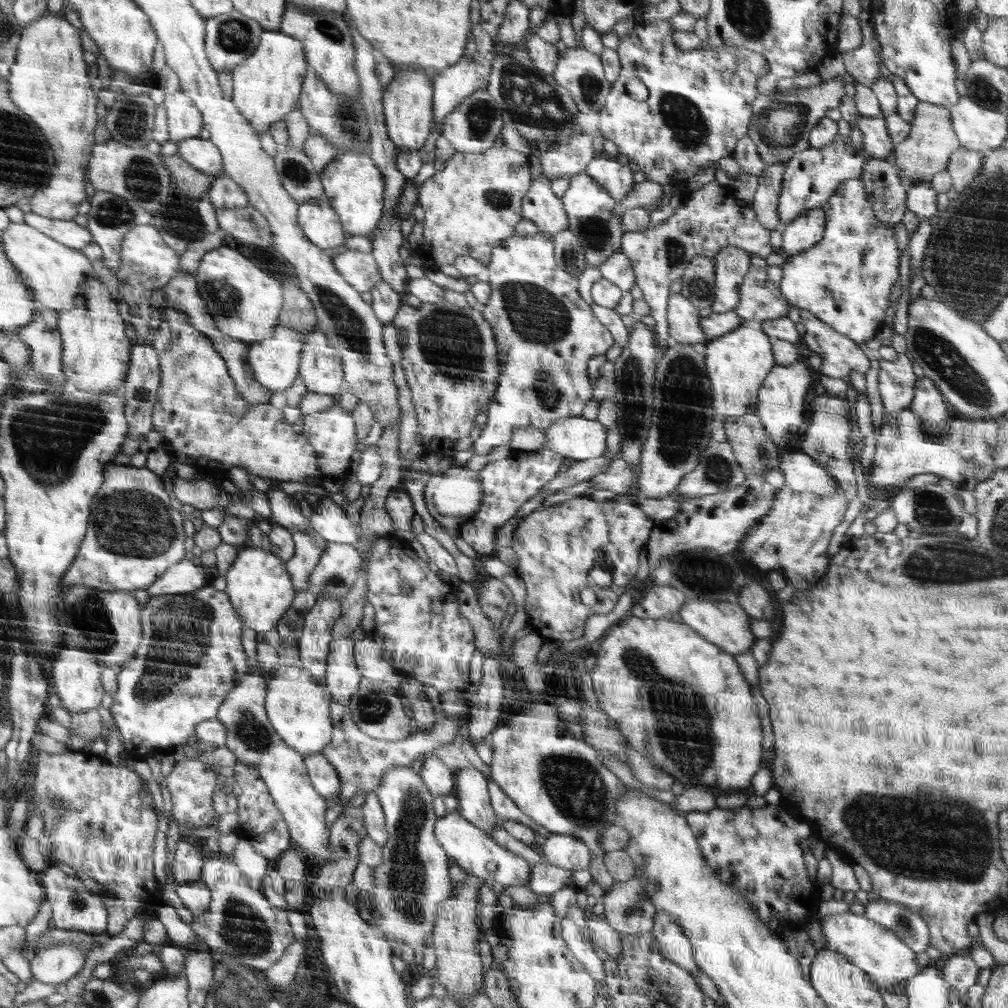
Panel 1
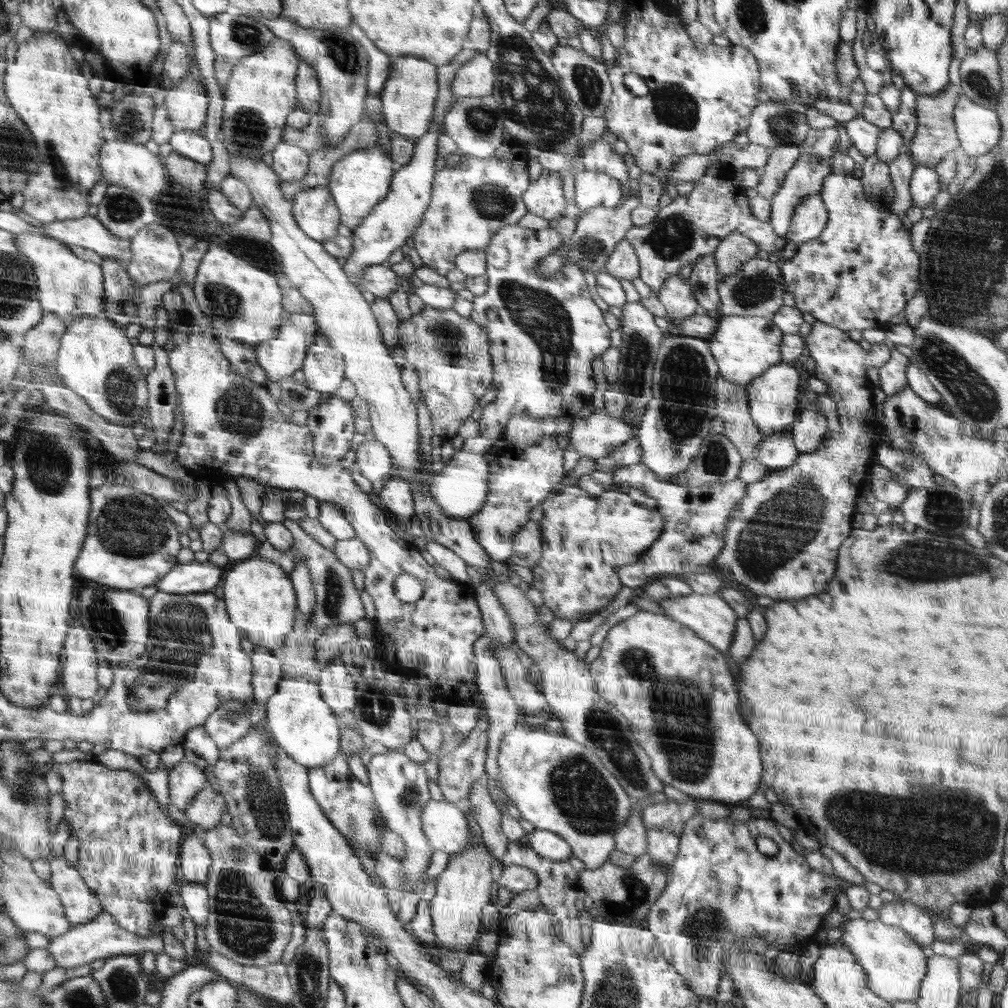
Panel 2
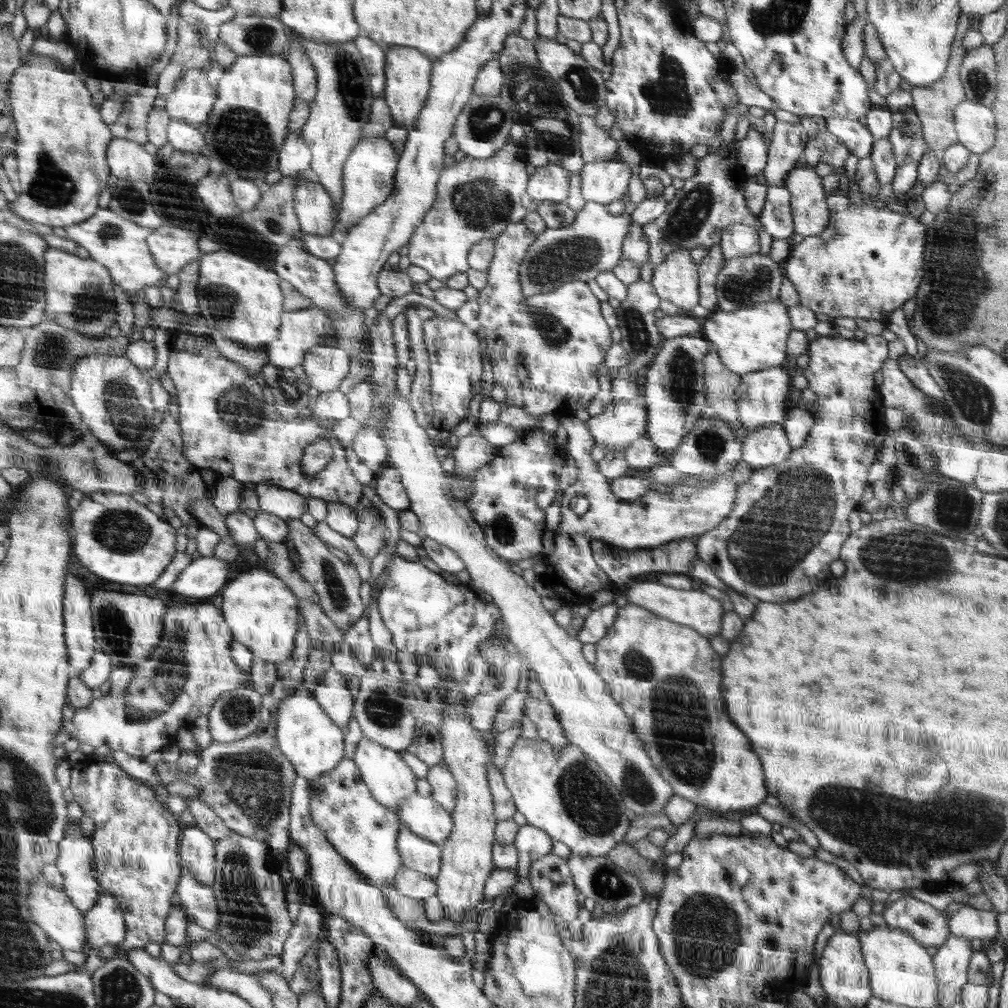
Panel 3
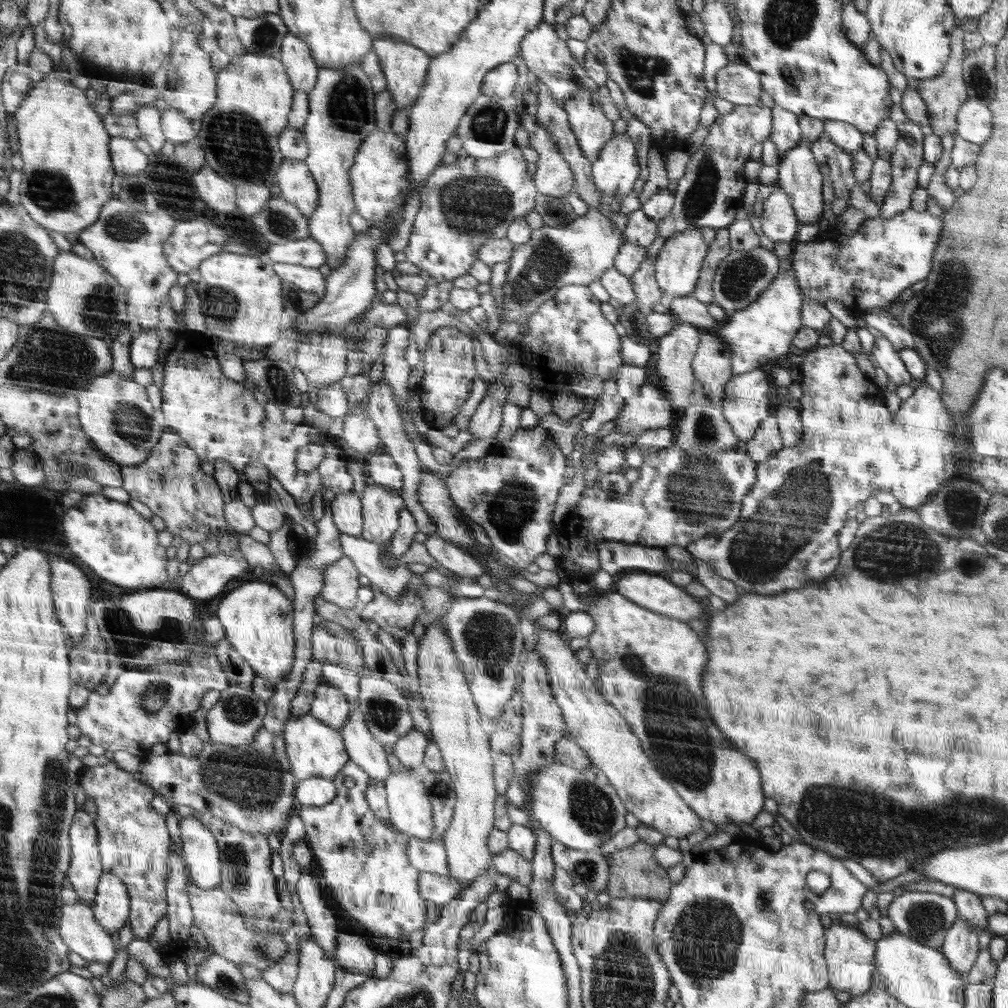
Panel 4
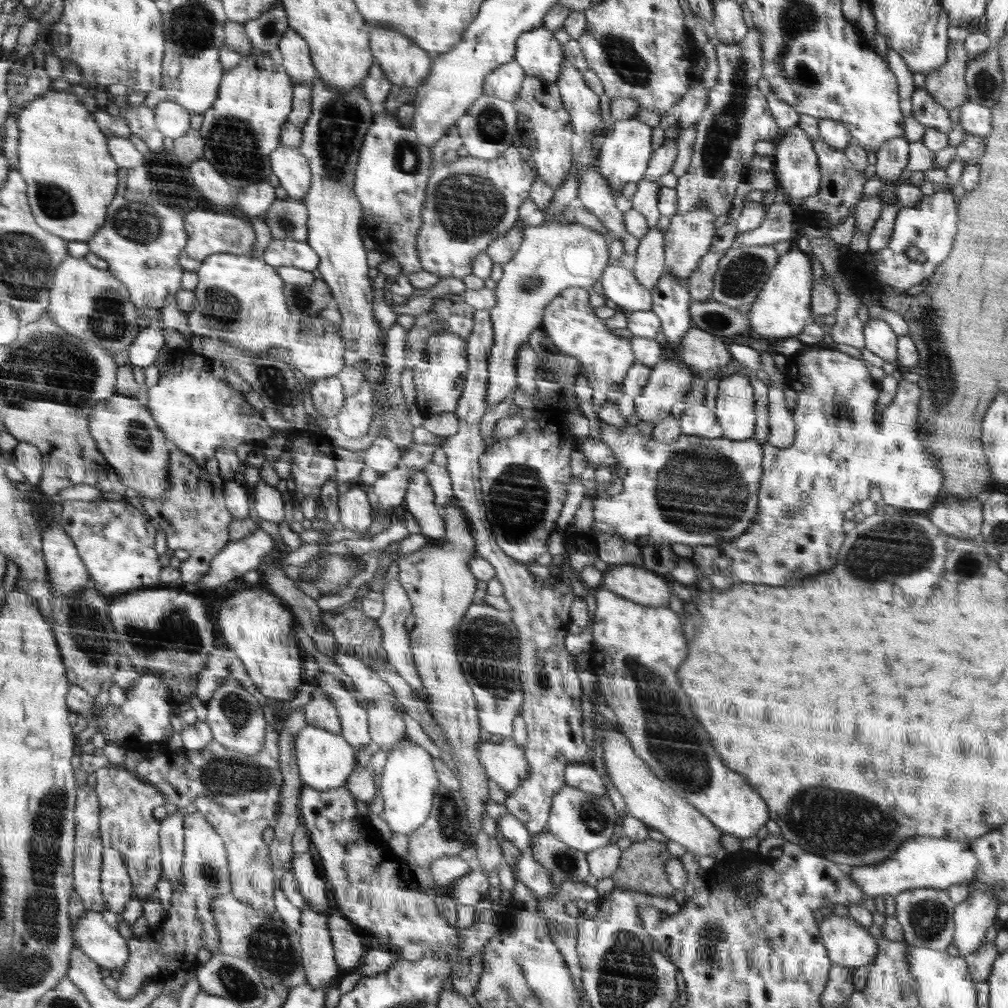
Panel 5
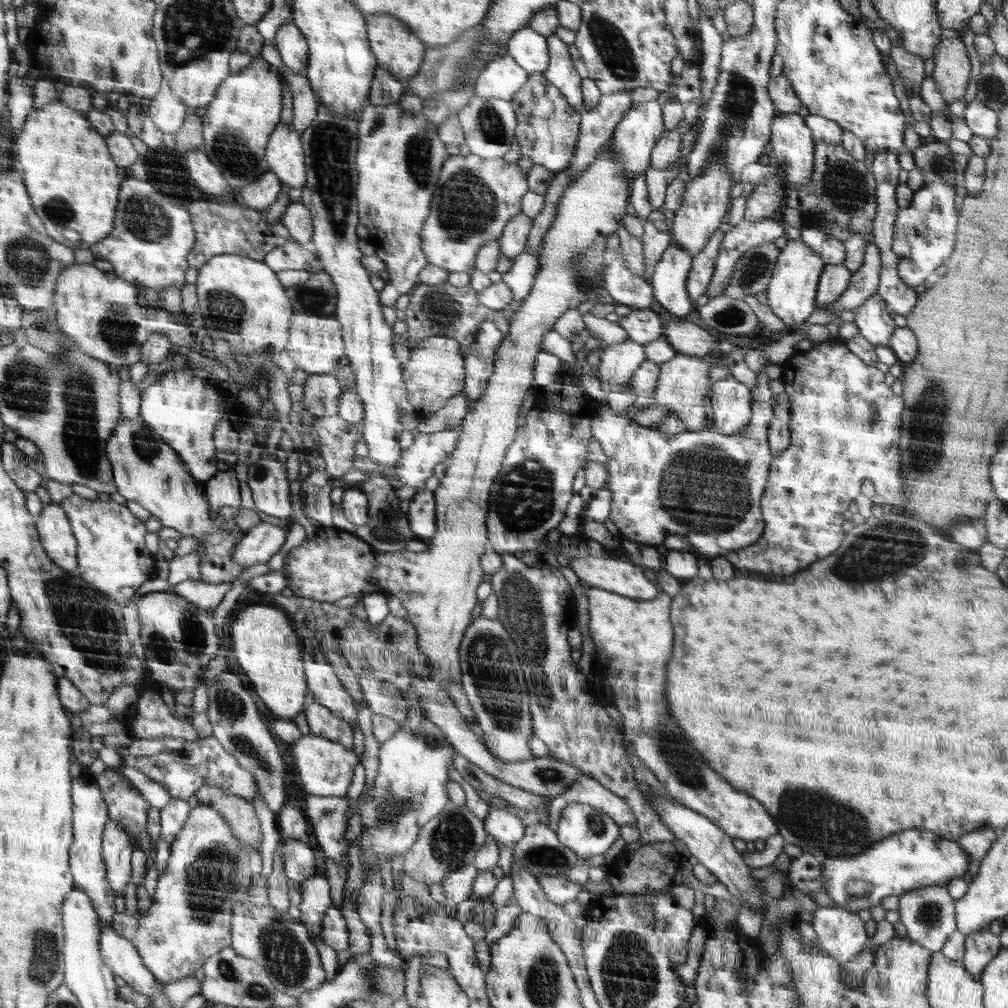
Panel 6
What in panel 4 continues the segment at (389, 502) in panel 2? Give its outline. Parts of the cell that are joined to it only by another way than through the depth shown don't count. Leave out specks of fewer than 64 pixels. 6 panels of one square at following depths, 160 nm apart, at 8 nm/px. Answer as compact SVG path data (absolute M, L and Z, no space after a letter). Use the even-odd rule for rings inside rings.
M381 451L372 453L361 460L365 466L366 476L372 478L374 483L402 496L404 475L400 474L400 467L394 462L391 454Z

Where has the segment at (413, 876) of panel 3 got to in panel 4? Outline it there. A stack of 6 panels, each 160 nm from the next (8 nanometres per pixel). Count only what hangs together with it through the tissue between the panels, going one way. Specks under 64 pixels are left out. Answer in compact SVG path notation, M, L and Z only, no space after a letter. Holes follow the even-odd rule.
M421 872L419 883L422 896L440 907L454 900L466 887L454 876L440 876L431 872Z

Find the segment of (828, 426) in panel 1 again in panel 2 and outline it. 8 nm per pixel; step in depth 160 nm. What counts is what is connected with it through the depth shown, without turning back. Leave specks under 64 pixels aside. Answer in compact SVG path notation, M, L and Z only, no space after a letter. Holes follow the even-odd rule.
M807 409L800 414L796 426L791 429L795 447L801 453L814 452L829 432L826 417L822 412Z

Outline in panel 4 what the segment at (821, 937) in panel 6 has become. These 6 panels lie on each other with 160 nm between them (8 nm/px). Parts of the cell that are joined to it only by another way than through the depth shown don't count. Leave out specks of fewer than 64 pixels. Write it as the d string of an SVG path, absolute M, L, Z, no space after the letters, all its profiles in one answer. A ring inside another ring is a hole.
M842 922L825 928L825 962L828 972L829 987L836 992L848 992L852 998L866 994L872 986L874 968L875 940L872 940L858 926Z

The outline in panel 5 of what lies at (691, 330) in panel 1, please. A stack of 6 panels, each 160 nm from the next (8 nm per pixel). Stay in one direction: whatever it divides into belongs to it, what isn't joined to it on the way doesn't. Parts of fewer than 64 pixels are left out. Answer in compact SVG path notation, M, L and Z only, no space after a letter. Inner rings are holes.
M700 205L697 209L685 213L676 213L671 217L669 228L665 233L665 268L676 278L688 278L697 269L705 254L713 246L716 237L714 226L715 214L708 207Z

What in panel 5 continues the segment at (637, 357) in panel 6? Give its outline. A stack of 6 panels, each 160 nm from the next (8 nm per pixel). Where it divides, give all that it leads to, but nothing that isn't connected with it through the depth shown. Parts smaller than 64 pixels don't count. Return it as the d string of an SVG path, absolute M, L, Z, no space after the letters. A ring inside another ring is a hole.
M576 286L566 288L560 295L553 298L545 307L540 327L552 338L558 354L574 356L580 361L580 374L584 375L590 383L592 390L600 390L608 394L614 387L620 387L625 380L629 369L636 363L631 339L614 335L610 328L602 323L595 314L594 308L589 306L589 293L586 289Z

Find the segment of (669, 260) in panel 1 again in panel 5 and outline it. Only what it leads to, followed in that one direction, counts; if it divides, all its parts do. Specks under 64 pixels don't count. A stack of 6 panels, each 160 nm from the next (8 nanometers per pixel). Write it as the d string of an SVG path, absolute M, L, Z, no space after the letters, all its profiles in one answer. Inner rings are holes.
M752 28L740 43L715 46L716 59L719 69L718 84L709 90L708 102L696 125L696 142L692 152L689 169L684 176L678 177L677 213L685 213L697 209L700 205L708 207L715 218L729 212L732 208L732 199L736 194L736 187L742 182L750 160L757 156L754 147L758 141L775 143L780 128L770 112L767 98L760 93L758 81L762 78L762 34Z

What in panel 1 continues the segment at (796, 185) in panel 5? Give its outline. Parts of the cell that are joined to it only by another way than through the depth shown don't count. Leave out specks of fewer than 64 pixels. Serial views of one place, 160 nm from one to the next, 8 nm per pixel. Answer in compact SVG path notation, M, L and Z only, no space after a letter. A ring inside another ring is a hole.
M822 207L797 216L783 229L783 243L781 252L786 255L793 255L809 249L823 237L825 231L825 212Z

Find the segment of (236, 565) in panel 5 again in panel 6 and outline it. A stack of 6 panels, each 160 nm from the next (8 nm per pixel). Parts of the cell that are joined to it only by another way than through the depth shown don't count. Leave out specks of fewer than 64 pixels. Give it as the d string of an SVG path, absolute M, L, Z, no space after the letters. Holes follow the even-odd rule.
M260 522L244 533L242 541L234 549L232 560L246 568L259 563L268 563L285 544L288 528L280 528L268 522Z

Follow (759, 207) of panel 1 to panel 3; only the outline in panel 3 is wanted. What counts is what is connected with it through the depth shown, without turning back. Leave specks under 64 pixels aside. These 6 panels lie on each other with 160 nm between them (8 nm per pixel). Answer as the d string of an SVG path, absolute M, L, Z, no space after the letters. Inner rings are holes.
M776 121L772 143L767 147L767 163L763 173L768 186L784 185L789 170L803 156L809 136L799 123Z

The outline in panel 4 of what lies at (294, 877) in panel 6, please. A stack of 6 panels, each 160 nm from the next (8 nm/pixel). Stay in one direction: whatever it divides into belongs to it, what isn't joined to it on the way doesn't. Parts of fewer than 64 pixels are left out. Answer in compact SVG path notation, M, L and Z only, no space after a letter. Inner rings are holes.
M302 868L295 892L298 894L304 914L307 916L311 938L335 961L335 948L339 933L336 927L337 917L334 909L326 904L327 900L322 895L323 891L312 876L310 868Z

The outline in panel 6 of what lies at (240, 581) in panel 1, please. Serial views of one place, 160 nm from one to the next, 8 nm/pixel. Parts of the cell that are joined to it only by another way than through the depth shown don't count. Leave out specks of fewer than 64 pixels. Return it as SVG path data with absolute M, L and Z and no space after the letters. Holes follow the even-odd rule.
M268 604L247 605L234 611L228 634L238 666L243 668L253 690L268 710L277 718L294 720L304 708L308 688L307 678L304 678L305 666L302 666L304 656L300 656L304 652L300 652L300 640L294 634L288 616Z

